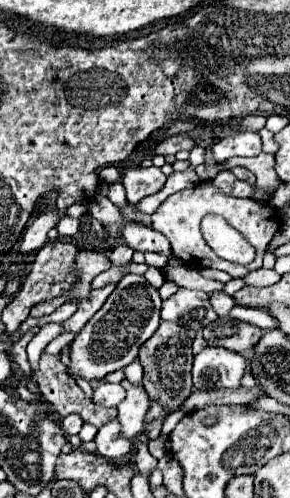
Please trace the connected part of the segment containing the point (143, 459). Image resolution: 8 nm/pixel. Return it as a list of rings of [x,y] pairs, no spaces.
[[[136,444],[136,466],[140,472],[146,472],[146,474],[152,474],[152,470],[156,468],[158,460],[154,460],[148,452],[148,448],[144,444]]]

